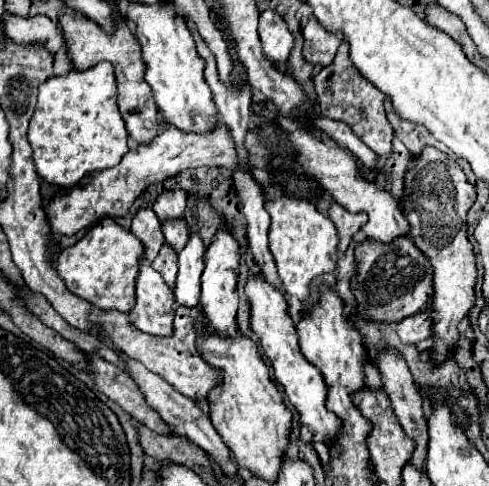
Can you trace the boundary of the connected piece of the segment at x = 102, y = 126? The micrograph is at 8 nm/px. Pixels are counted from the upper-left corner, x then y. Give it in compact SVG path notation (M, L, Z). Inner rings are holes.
M101 62L89 70L69 70L63 76L51 76L39 86L37 106L33 118L29 122L29 144L33 148L33 158L37 166L37 174L53 186L73 188L77 182L95 172L113 168L127 154L127 130L125 122L117 108L117 80L111 62Z

